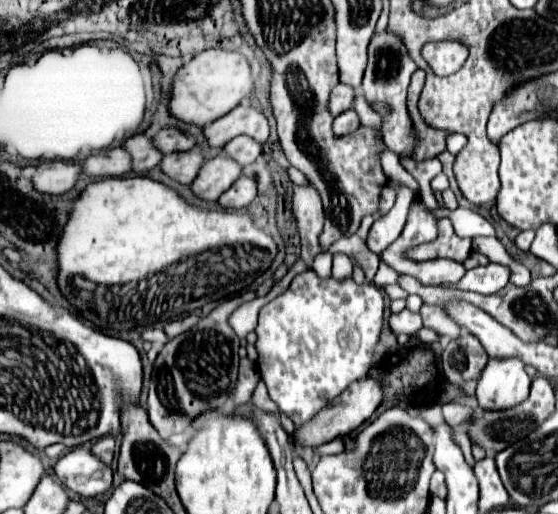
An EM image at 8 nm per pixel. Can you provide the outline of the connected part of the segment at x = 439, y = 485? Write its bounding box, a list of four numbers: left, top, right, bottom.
[431,471,447,497]

